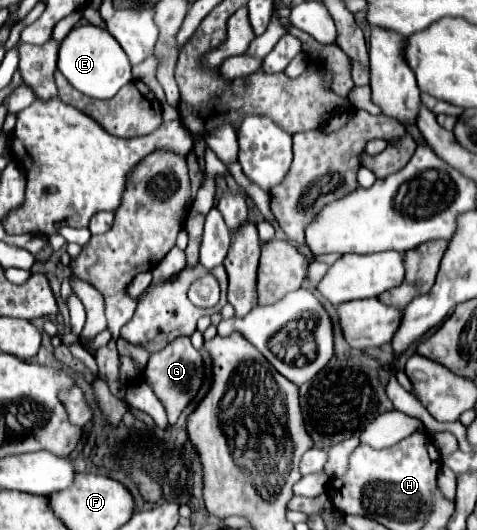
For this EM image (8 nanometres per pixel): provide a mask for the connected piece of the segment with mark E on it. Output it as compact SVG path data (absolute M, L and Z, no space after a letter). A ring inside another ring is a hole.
M80 24L70 30L70 34L60 44L58 54L58 70L64 78L82 94L98 100L112 98L124 84L132 82L132 66L108 30L102 30L94 24Z

